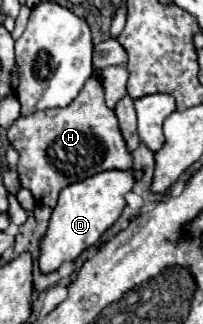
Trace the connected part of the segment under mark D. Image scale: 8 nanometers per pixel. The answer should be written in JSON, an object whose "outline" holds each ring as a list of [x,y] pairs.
{"outline":[[[109,170],[101,172],[97,176],[91,176],[83,182],[71,184],[59,192],[59,202],[51,212],[47,232],[41,240],[39,248],[39,272],[49,274],[61,268],[63,262],[73,262],[77,256],[99,242],[103,232],[111,228],[117,218],[121,216],[125,208],[125,194],[133,188],[135,180],[141,178],[141,172],[121,172],[121,170]]]}

